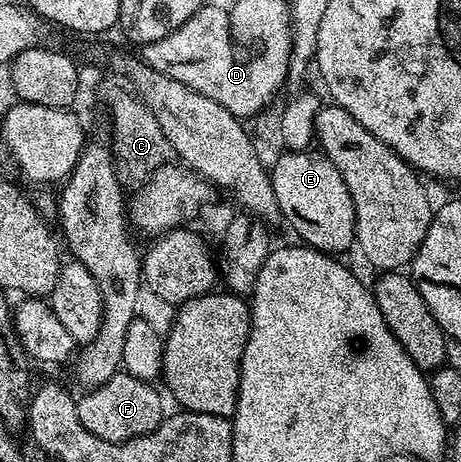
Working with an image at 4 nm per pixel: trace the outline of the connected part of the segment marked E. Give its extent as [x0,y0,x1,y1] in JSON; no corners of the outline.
[271,149,356,253]

